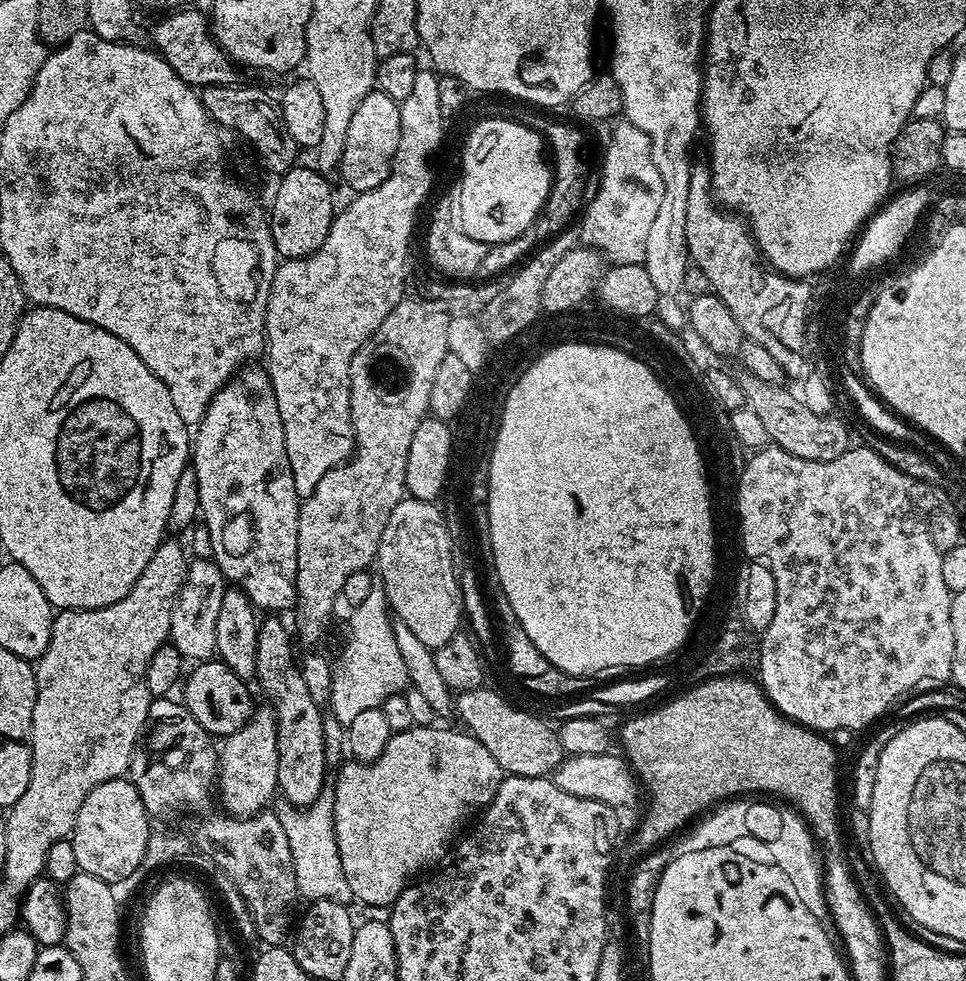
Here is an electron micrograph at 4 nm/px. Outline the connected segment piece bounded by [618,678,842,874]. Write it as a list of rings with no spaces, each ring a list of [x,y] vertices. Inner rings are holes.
[[[738,678],[705,679],[696,684],[697,688],[674,697],[669,704],[625,722],[620,732],[620,740],[624,743],[622,752],[643,791],[644,788],[648,791],[649,800],[636,833],[625,842],[621,852],[619,849],[618,868],[620,864],[624,874],[632,872],[645,855],[667,845],[667,840],[675,832],[683,833],[697,817],[713,806],[741,794],[760,794],[756,792],[772,792],[777,797],[788,792],[787,803],[793,809],[804,804],[804,808],[812,812],[806,823],[813,837],[824,836],[824,840],[828,840],[828,848],[836,848],[836,831],[842,828],[842,821],[836,813],[838,752],[831,739],[777,712],[776,705],[765,696],[759,683],[734,679]],[[764,760],[772,760],[772,768],[768,768],[768,772],[764,772]]]

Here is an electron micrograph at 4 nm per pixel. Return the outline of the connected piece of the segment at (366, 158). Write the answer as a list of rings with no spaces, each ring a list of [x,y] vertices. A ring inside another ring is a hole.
[[[379,90],[366,94],[366,98],[362,98],[362,106],[358,106],[358,110],[354,110],[350,130],[346,130],[346,150],[342,154],[342,162],[338,169],[339,175],[344,175],[345,182],[353,188],[351,190],[353,193],[359,194],[374,190],[378,186],[382,186],[382,182],[386,182],[386,178],[392,175],[392,165],[396,162],[399,137],[400,105],[398,101]]]

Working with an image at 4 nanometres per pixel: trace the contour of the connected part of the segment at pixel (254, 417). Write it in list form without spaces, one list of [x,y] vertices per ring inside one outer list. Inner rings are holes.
[[[256,366],[241,367],[214,394],[191,441],[190,466],[198,474],[202,524],[208,529],[214,546],[212,559],[220,567],[225,581],[241,588],[257,609],[269,608],[269,613],[280,614],[283,608],[291,609],[296,603],[298,518],[302,497],[294,486],[272,383],[263,367],[252,367]]]

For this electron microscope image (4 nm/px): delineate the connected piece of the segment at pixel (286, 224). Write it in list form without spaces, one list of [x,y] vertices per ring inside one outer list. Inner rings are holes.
[[[297,166],[279,177],[277,184],[280,185],[276,188],[272,208],[270,204],[270,223],[276,250],[281,257],[298,260],[301,256],[318,251],[326,242],[334,219],[332,188],[328,185],[328,180],[325,173],[312,166]]]

